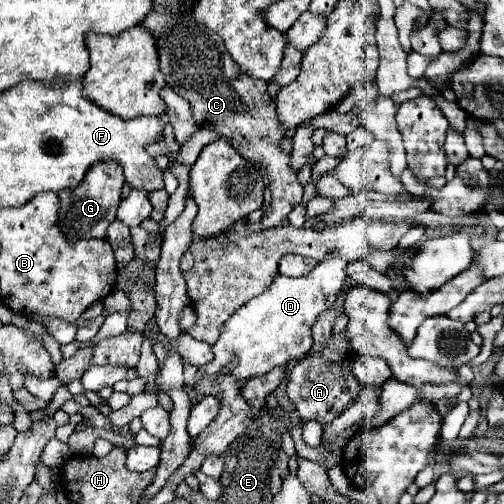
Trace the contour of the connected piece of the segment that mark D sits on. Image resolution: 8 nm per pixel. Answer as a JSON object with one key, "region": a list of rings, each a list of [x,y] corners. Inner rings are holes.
{"region":[[[331,254],[327,256],[327,260],[321,260],[311,274],[303,278],[275,276],[267,292],[251,298],[227,320],[227,324],[223,324],[221,336],[213,346],[215,358],[199,368],[199,376],[209,376],[211,380],[215,380],[223,370],[227,370],[227,374],[231,374],[237,382],[243,382],[263,376],[281,364],[301,360],[313,344],[313,322],[319,314],[333,306],[337,294],[347,280],[345,268],[347,262],[339,258],[339,254]],[[233,358],[237,358],[237,364],[233,368],[227,368],[229,364],[233,364]]]}

